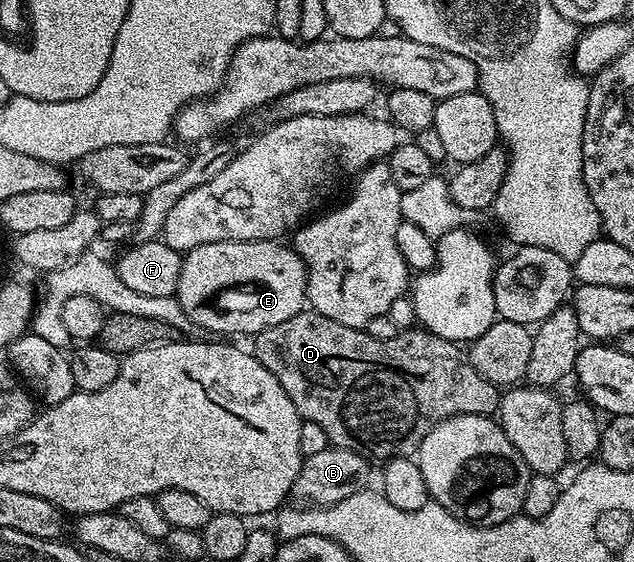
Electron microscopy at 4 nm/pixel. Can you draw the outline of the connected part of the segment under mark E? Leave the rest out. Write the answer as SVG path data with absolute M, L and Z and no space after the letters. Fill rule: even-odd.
M256 239L255 241L219 241L218 243L204 243L195 249L184 252L179 273L179 285L177 286L177 300L187 313L187 317L194 323L196 328L203 327L207 331L214 331L217 337L233 337L229 335L246 335L252 337L258 335L263 329L271 329L271 325L280 325L290 317L295 317L307 307L307 277L305 276L305 263L301 256L293 250L292 246L276 239Z

